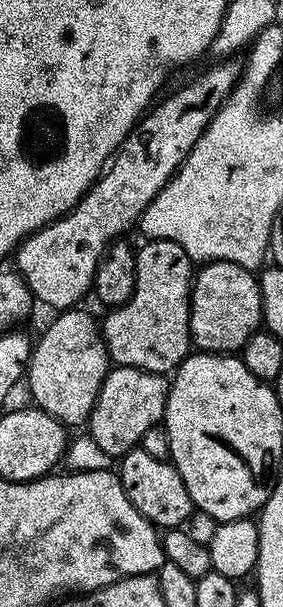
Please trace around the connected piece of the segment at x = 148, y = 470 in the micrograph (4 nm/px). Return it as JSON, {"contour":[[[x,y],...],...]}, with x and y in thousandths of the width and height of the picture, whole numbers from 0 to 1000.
{"contour":[[[484,735],[420,753],[417,783],[473,840],[488,840],[488,847],[512,850],[555,871],[590,873],[661,865],[686,832],[657,807],[657,794],[643,794],[643,781],[629,781],[622,769],[594,758],[544,755],[516,748],[509,738]]]}

